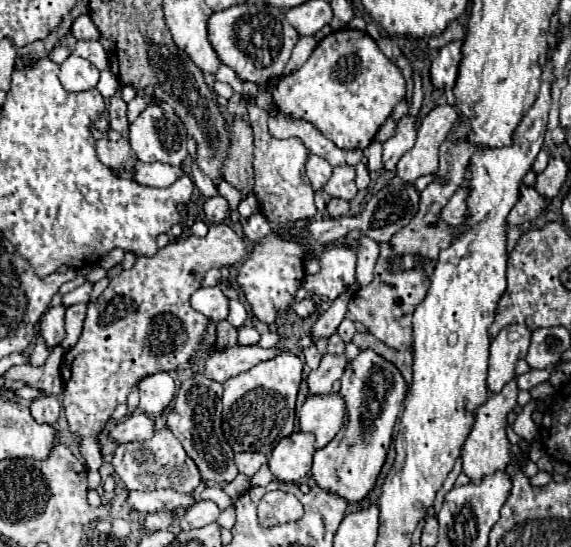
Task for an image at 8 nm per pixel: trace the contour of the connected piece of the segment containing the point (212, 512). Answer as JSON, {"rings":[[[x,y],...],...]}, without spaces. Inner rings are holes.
{"rings":[[[199,500],[193,508],[189,508],[189,512],[179,520],[179,524],[183,530],[193,530],[193,528],[201,528],[215,522],[219,514],[221,510],[217,508],[217,504],[209,500]]]}

